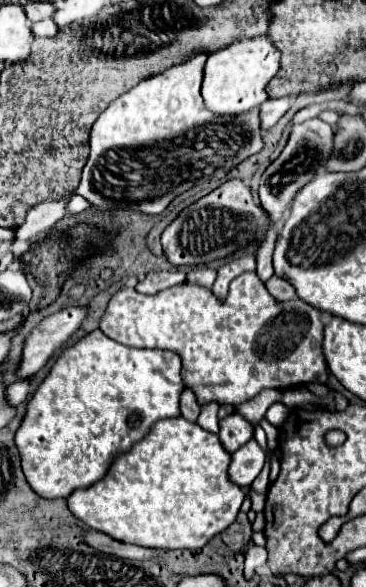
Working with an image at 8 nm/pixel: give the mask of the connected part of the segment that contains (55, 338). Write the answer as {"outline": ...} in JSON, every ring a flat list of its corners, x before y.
{"outline":[[66,307,54,315,44,317,24,341,16,375,20,379,30,379,38,369,42,369,52,353,60,349,68,341,68,337,82,325,84,317,84,307]]}

